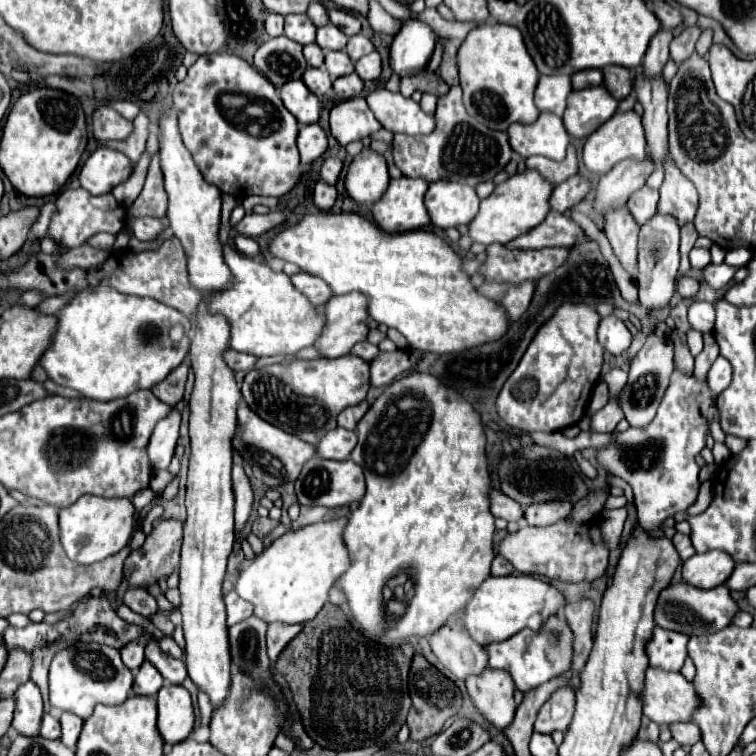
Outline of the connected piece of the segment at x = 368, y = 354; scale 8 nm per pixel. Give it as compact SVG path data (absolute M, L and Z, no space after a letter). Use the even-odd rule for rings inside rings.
M362 341L362 343L356 343L354 347L352 347L352 353L354 355L358 355L358 357L362 357L362 359L366 359L366 361L370 361L370 359L374 359L376 355L378 355L378 347L376 345L372 345L372 343L368 343L368 341Z

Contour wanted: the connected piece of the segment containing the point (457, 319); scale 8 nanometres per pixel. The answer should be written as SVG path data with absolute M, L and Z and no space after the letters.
M316 213L306 215L296 225L280 231L270 241L270 251L274 257L296 263L302 271L322 277L332 287L334 295L350 291L370 295L370 317L386 327L398 329L408 339L412 349L438 355L458 353L494 339L498 341L510 327L504 307L476 291L470 275L462 269L462 257L442 237L422 229L408 233L386 233L356 213Z

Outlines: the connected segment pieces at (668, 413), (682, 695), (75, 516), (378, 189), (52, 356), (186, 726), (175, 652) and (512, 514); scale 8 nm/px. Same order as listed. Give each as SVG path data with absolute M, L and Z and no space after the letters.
M674 371L654 421L646 429L630 427L624 433L614 433L614 441L598 451L598 463L632 487L640 527L654 531L666 517L686 511L696 501L700 467L694 457L706 445L706 433L716 417L714 405L716 397L706 381L700 383L694 375Z
M650 667L642 691L643 715L658 725L692 721L700 707L700 695L680 673L666 673Z
M84 495L70 507L60 509L60 541L66 555L80 565L90 565L118 553L130 541L134 513L130 499L100 499L94 495Z
M362 149L348 167L346 191L356 203L374 203L382 197L388 181L390 175L384 155L372 149Z
M100 285L100 287L90 287L80 291L66 307L62 307L56 313L56 317L58 317L58 331L54 335L52 347L42 355L40 365L46 369L48 377L54 383L62 387L72 387L80 391L84 397L96 399L96 401L112 401L112 399L130 395L132 391L138 391L138 389L152 389L184 361L190 349L188 335L184 335L182 341L178 343L174 343L168 337L170 327L176 323L184 325L184 329L190 331L190 321L186 315L148 297L124 295L114 287Z
M166 683L157 693L157 710L157 727L168 745L176 745L192 733L192 699L182 685Z
M162 637L162 639L158 641L158 645L160 645L160 649L162 649L164 653L168 653L168 655L172 655L172 657L176 657L176 659L184 659L182 649L176 645L176 641L174 641L172 637Z
M492 491L490 493L490 501L492 501L492 515L494 517L502 517L506 521L522 521L524 519L524 507L520 503L516 503L514 499L510 499L508 495L500 493L500 491Z

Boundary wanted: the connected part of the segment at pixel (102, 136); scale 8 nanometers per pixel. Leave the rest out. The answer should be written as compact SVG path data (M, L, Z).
M100 107L92 115L92 135L98 141L126 139L132 133L132 121L124 119L112 107Z

